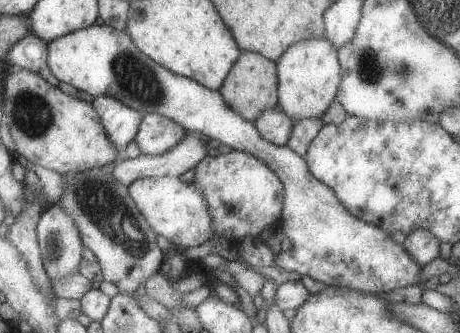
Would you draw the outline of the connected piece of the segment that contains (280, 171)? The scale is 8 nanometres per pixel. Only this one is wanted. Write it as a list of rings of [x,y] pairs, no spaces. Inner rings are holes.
[[[94,23],[55,38],[47,44],[47,65],[56,80],[76,90],[88,92],[93,97],[115,98],[142,116],[159,114],[186,131],[228,145],[232,151],[245,152],[268,166],[283,184],[283,207],[278,225],[292,243],[289,251],[273,256],[272,265],[309,276],[328,287],[346,287],[372,295],[385,295],[394,288],[411,284],[422,288],[434,284],[434,279],[418,281],[422,268],[414,259],[382,229],[352,216],[332,190],[312,176],[304,158],[285,145],[264,140],[254,124],[226,106],[218,91],[178,76],[150,60],[134,46],[125,30]]]

